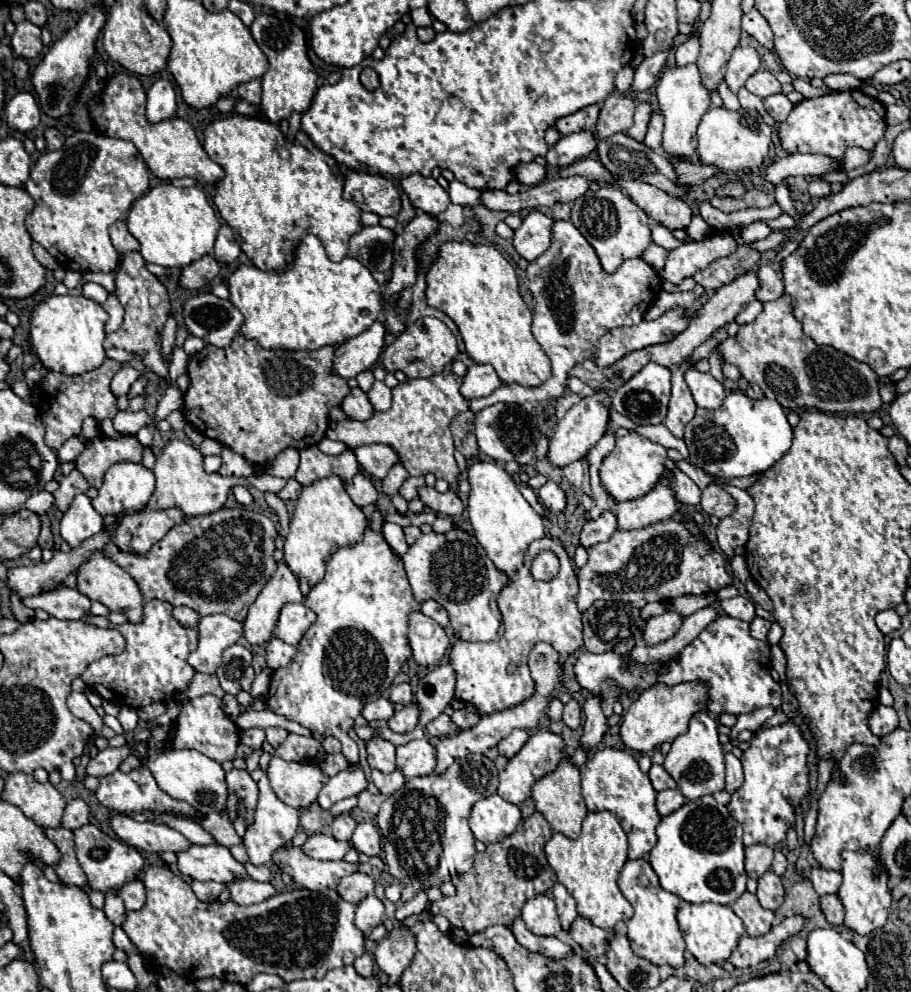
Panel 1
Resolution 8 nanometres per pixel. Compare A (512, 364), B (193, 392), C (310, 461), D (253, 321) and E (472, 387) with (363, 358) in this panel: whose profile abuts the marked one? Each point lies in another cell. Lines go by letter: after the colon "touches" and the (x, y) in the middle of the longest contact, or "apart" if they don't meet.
A: apart
B: touches (332, 365)
C: apart
D: touches (357, 334)
E: apart

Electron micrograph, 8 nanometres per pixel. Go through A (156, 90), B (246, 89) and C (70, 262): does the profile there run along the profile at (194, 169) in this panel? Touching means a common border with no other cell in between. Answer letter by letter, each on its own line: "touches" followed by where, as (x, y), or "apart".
A: touches (146, 115)
B: apart
C: touches (130, 142)

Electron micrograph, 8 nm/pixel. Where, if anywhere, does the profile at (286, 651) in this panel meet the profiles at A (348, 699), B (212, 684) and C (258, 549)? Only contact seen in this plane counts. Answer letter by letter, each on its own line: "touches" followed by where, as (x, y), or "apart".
A: touches (289, 662)
B: apart
C: apart

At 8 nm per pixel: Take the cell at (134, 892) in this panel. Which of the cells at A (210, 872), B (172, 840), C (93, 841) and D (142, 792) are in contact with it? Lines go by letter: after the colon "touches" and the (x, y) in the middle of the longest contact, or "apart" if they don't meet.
A: apart
B: apart
C: touches (125, 883)
D: apart

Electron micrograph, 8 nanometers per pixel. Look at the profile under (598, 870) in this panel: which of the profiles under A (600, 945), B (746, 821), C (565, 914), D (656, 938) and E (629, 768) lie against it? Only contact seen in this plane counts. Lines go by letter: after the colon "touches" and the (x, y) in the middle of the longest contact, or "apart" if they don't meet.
A: touches (594, 924)
B: apart
C: touches (570, 895)
D: touches (623, 894)
E: touches (620, 826)

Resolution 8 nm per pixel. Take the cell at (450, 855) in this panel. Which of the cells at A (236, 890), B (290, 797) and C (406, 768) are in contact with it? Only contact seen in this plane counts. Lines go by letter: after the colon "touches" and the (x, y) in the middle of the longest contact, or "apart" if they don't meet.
A: apart
B: apart
C: touches (420, 776)

